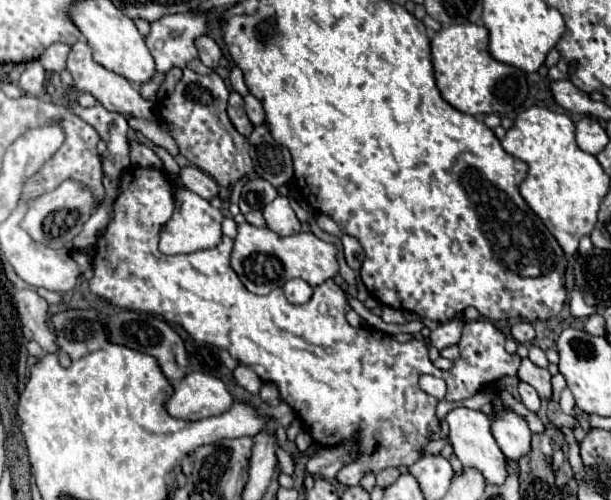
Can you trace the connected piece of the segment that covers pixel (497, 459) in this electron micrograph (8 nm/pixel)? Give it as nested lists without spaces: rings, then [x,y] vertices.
[[[455,407],[447,413],[445,421],[449,425],[449,443],[453,445],[453,451],[459,457],[459,461],[465,467],[477,467],[483,473],[487,483],[503,483],[507,477],[505,455],[501,453],[501,449],[497,447],[497,441],[491,435],[489,417],[481,411],[473,411],[467,407]]]

